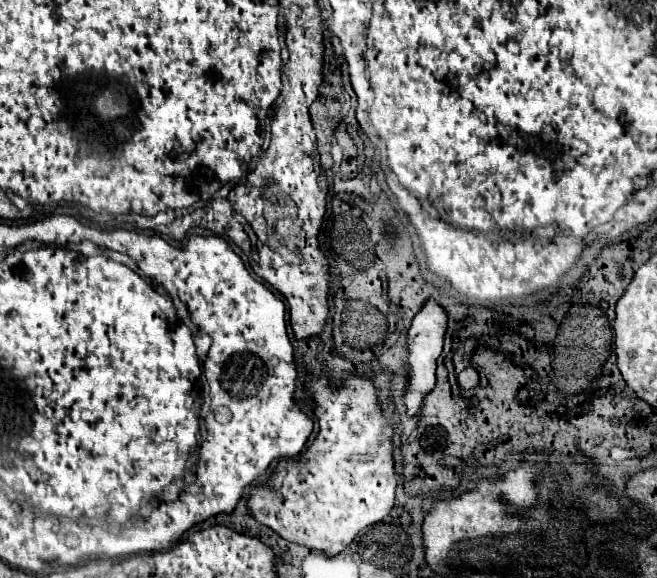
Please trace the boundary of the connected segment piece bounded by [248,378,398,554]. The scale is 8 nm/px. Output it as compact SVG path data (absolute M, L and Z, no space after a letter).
M324 378L308 384L312 386L316 398L316 416L320 420L320 434L316 436L314 444L304 454L300 454L300 458L278 462L276 474L272 474L268 480L268 488L252 490L248 508L250 514L260 524L272 528L284 540L326 554L338 554L356 538L358 532L386 518L390 508L394 506L398 486L390 442L394 432L380 414L376 390L370 380L352 378L338 392L328 388L328 382Z

